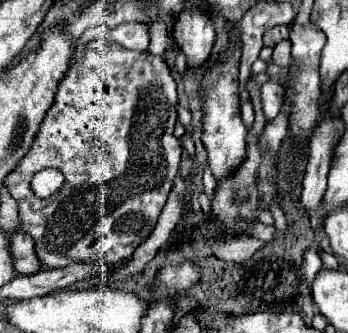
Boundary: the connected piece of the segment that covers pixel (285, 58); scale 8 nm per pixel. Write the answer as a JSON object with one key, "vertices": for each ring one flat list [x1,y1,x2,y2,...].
{"vertices":[[285,39,285,41,275,45,273,63,281,65,281,67,289,67,289,63,291,63,291,41,289,39]]}

